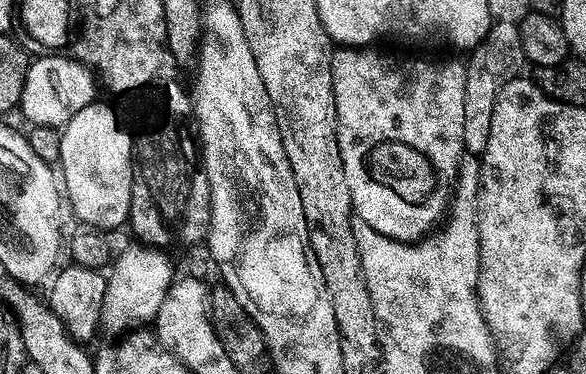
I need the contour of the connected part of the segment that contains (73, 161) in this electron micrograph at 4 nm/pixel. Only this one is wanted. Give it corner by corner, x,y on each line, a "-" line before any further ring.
91,104
62,130
60,143
61,181
65,186
65,197
75,208
84,226
100,231
112,231
126,226
131,220
131,204
133,203
133,187
135,186
135,171
137,168
137,149
131,146
131,137
125,126
119,122
119,117
107,105

